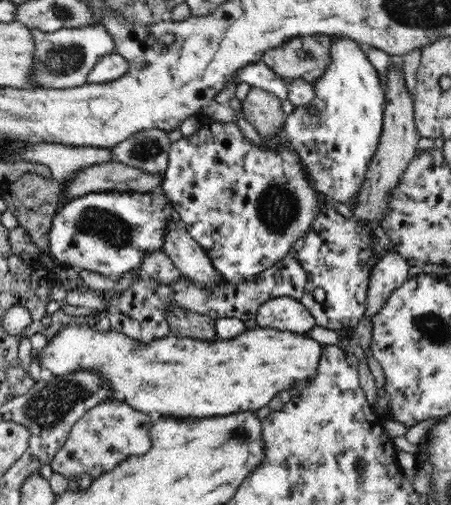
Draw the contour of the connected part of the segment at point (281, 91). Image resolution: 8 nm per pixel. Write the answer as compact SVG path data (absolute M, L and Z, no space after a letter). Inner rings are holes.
M262 60L239 68L231 78L227 78L225 90L230 91L231 96L236 86L257 86L273 92L282 101L288 99L289 89L285 84L285 78L277 76Z

